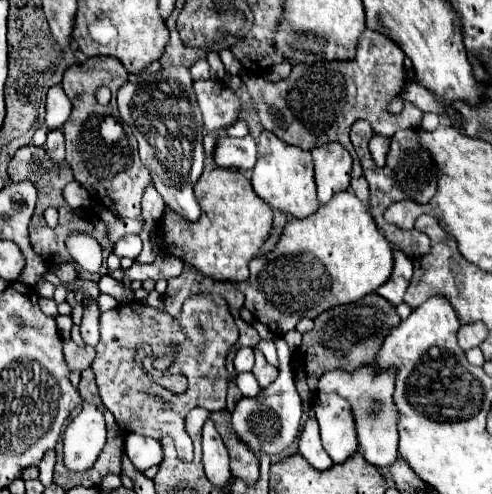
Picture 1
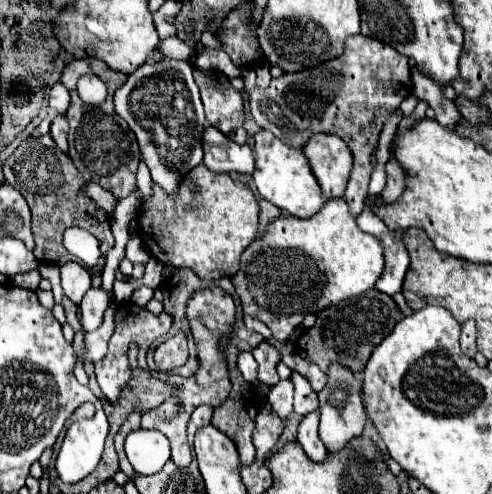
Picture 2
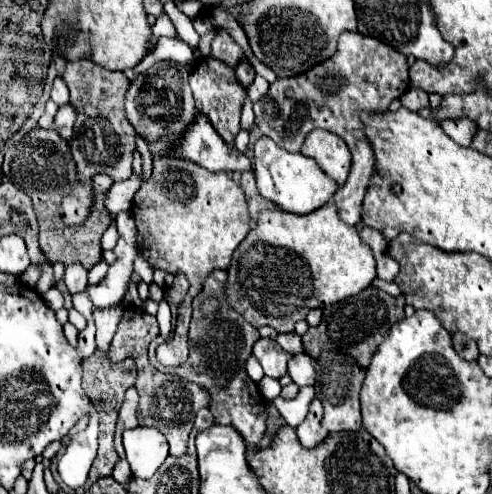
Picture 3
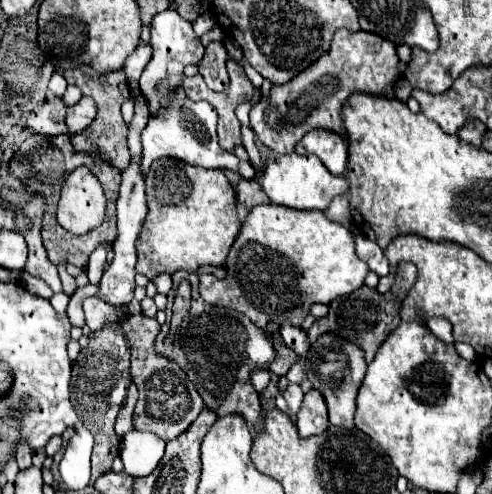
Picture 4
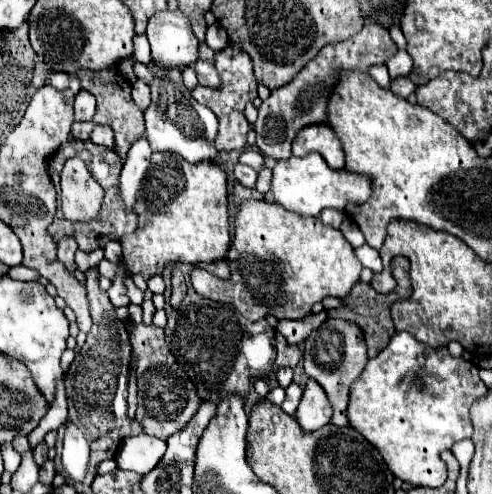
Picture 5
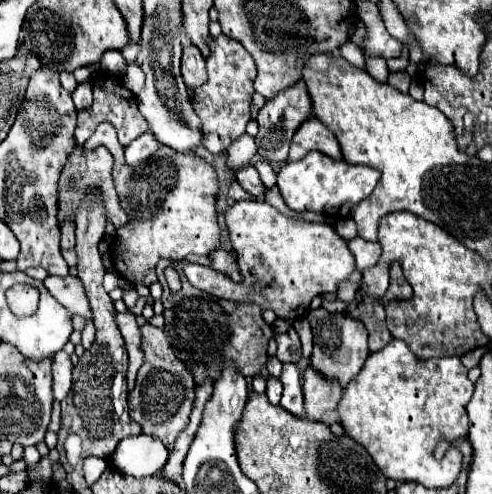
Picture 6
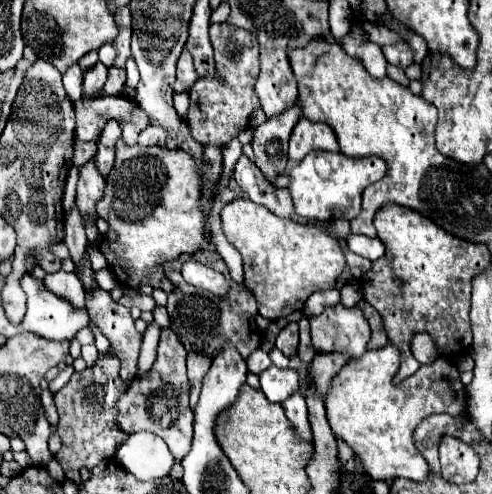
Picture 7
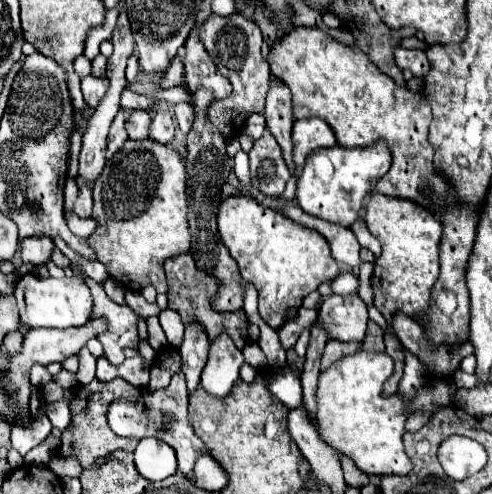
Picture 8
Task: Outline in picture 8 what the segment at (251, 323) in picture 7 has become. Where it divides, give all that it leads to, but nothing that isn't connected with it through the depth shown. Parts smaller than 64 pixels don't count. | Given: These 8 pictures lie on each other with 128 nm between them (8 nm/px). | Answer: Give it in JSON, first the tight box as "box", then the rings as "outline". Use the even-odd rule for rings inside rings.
{"box":[164,254,248,350],"outline":[[[180,254],[180,256],[172,256],[166,260],[164,264],[166,268],[166,278],[168,278],[168,308],[176,310],[182,316],[182,322],[188,324],[198,324],[202,326],[202,330],[208,334],[208,340],[214,342],[216,336],[220,336],[222,332],[230,334],[230,338],[236,342],[236,346],[242,350],[248,344],[248,316],[244,310],[236,310],[236,312],[218,312],[212,308],[210,300],[216,296],[218,292],[218,284],[212,276],[202,274],[196,264],[194,258],[190,254]]]}

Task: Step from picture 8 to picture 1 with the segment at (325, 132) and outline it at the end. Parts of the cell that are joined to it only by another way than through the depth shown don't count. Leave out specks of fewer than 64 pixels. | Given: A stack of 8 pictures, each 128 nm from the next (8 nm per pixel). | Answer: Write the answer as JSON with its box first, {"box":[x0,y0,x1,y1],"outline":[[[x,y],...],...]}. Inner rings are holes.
{"box":[312,144,352,204],"outline":[[[326,144],[312,150],[314,172],[318,186],[318,200],[326,204],[336,192],[350,186],[352,156],[340,144]]]}

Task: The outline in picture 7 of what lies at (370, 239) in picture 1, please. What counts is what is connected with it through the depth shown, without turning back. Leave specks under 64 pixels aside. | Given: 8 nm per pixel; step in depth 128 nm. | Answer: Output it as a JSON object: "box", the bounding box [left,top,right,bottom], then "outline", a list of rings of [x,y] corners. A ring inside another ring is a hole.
{"box":[182,198,346,320],"outline":[[[240,198],[222,208],[222,230],[228,242],[242,254],[246,286],[258,300],[258,312],[270,320],[284,318],[304,308],[306,298],[316,290],[334,288],[346,268],[346,258],[336,240],[316,226],[280,218],[268,208]],[[188,260],[182,266],[182,276],[188,284],[192,284],[196,288],[202,288],[202,290],[208,290],[216,296],[226,296],[228,290],[230,290],[228,280],[220,272],[208,268],[208,266],[202,266],[196,260]]]}

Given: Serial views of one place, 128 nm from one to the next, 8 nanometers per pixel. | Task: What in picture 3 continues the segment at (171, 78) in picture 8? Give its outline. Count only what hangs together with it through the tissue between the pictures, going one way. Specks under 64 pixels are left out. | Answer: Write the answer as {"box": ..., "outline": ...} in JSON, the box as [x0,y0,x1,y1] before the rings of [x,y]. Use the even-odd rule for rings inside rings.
{"box":[212,28,246,68],"outline":[[[218,28],[216,36],[212,40],[212,58],[218,58],[220,62],[228,64],[230,68],[236,68],[238,62],[246,58],[246,54],[226,28]]]}

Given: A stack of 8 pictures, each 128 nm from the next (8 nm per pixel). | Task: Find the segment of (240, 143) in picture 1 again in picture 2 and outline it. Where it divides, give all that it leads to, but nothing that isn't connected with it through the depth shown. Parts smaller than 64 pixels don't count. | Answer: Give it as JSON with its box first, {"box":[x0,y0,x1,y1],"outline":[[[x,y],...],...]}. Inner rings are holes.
{"box":[204,126,254,172],"outline":[[[208,126],[204,132],[204,166],[212,172],[254,172],[254,154],[248,144],[240,146],[218,128]]]}

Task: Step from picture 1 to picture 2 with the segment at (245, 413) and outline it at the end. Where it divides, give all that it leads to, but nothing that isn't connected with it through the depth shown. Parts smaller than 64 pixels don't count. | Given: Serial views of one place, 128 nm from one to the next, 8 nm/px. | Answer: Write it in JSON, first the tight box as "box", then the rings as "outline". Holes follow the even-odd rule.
{"box":[268,380,294,422],"outline":[[[280,380],[278,384],[274,384],[268,392],[268,402],[270,402],[270,408],[272,412],[282,420],[282,422],[288,422],[290,414],[294,414],[294,406],[292,406],[292,382],[290,380]]]}

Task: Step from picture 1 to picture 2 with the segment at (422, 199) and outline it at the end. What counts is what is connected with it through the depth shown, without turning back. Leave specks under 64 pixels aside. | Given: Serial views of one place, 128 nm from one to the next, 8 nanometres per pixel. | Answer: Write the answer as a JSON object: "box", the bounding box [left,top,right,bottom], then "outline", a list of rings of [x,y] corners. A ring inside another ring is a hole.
{"box":[382,156,406,202],"outline":[[[392,156],[388,162],[386,162],[386,188],[382,192],[382,202],[394,202],[398,200],[398,196],[404,192],[406,188],[406,176],[404,176],[404,168],[398,164],[398,160]]]}

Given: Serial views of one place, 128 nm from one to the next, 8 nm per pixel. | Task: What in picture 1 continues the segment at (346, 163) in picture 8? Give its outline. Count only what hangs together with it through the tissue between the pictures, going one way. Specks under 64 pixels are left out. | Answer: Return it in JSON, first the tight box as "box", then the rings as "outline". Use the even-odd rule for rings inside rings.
{"box":[252,130,318,218],"outline":[[[264,130],[258,140],[258,162],[252,174],[252,188],[272,208],[290,214],[294,218],[306,218],[318,208],[312,154],[304,152],[302,148],[284,144],[268,130]]]}

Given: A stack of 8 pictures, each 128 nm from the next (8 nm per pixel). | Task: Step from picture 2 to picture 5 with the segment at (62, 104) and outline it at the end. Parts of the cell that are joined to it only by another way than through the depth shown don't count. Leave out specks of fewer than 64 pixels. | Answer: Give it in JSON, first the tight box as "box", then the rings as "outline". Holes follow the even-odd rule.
{"box":[50,72,70,90],"outline":[[[52,72],[50,74],[50,84],[58,90],[66,90],[68,82],[70,82],[70,74],[66,74],[66,72]]]}

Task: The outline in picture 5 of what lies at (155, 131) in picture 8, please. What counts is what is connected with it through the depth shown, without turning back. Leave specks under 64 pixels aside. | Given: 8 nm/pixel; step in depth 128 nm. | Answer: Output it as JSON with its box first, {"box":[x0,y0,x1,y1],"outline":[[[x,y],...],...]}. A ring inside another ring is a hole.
{"box":[120,138,152,212],"outline":[[[138,138],[124,160],[124,168],[120,174],[120,196],[128,212],[134,212],[136,208],[138,194],[142,188],[142,178],[150,164],[150,156],[152,156],[152,150],[148,148],[148,142],[144,138]]]}

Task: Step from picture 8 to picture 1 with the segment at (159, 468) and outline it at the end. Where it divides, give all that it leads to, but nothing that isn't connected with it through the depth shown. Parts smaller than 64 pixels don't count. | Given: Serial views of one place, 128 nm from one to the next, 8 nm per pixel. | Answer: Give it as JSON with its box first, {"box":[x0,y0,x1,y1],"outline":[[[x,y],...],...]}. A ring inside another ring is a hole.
{"box":[124,434,162,472],"outline":[[[126,434],[124,452],[130,458],[130,462],[136,466],[136,470],[142,470],[142,472],[162,460],[160,442],[140,434]]]}

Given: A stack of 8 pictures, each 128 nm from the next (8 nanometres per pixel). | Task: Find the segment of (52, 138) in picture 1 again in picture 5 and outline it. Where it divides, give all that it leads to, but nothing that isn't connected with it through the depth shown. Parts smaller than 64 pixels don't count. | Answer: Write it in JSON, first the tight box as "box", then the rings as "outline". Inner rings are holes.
{"box":[74,90,96,122],"outline":[[[80,90],[80,94],[76,96],[76,102],[74,102],[74,120],[76,122],[88,122],[92,120],[96,114],[96,100],[90,92],[84,92]]]}

